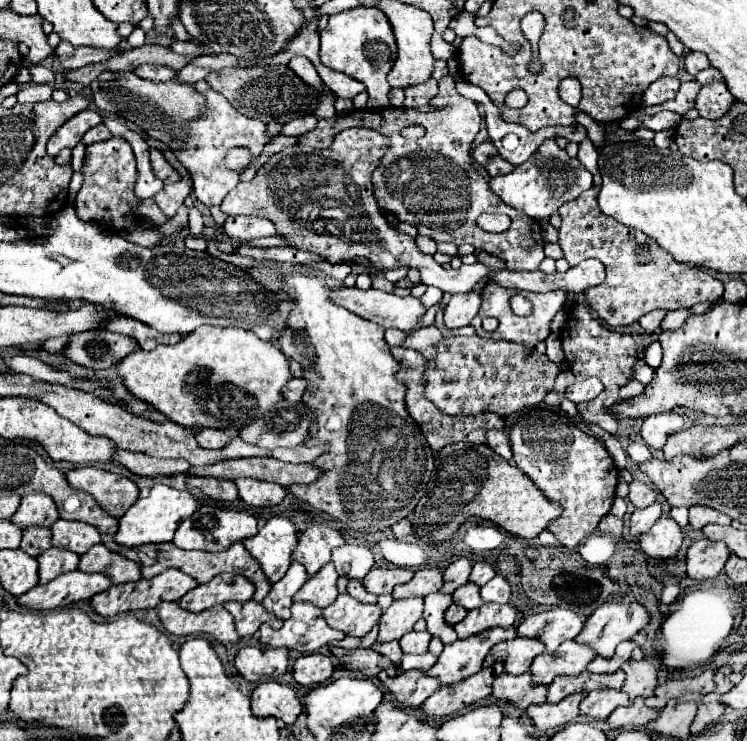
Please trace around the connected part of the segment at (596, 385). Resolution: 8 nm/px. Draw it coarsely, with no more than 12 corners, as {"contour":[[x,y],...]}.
{"contour":[[599,378],[571,384],[565,396],[571,402],[589,402],[603,390]]}

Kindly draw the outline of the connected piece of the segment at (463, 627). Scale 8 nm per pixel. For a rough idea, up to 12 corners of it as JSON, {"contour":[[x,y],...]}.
{"contour":[[483,604],[455,624],[457,638],[495,626],[509,628],[515,608]]}

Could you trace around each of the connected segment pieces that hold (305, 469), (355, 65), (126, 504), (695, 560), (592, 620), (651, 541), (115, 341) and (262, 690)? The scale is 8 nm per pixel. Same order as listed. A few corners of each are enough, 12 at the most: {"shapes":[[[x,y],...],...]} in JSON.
{"shapes":[[[275,458],[221,460],[187,470],[223,480],[309,484],[321,470]],[[353,8],[321,30],[321,62],[389,106],[397,56],[389,18]],[[95,466],[69,470],[73,490],[91,494],[113,518],[139,496],[133,480]],[[699,540],[687,552],[691,580],[717,578],[731,556],[725,542]],[[603,604],[575,642],[601,658],[649,622],[633,604]],[[659,518],[641,536],[641,550],[673,560],[683,534],[673,518]],[[97,328],[73,334],[63,356],[101,370],[117,364],[137,342]],[[267,680],[251,694],[257,718],[293,724],[303,712],[291,686]]]}

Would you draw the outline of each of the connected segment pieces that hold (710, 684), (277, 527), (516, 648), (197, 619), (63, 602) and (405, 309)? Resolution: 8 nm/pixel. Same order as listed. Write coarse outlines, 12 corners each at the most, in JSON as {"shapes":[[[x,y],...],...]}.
{"shapes":[[[713,670],[695,678],[669,680],[657,688],[651,708],[663,708],[667,700],[699,700],[715,690]],[[271,518],[243,546],[267,580],[285,576],[297,546],[295,524]],[[505,640],[491,648],[483,668],[501,662],[507,674],[529,670],[545,646],[539,640]],[[161,602],[157,616],[175,636],[211,634],[239,642],[233,616],[219,604],[193,614]],[[73,570],[17,598],[53,610],[109,590],[109,576]],[[337,288],[329,298],[383,328],[413,330],[419,298],[377,288]]]}

